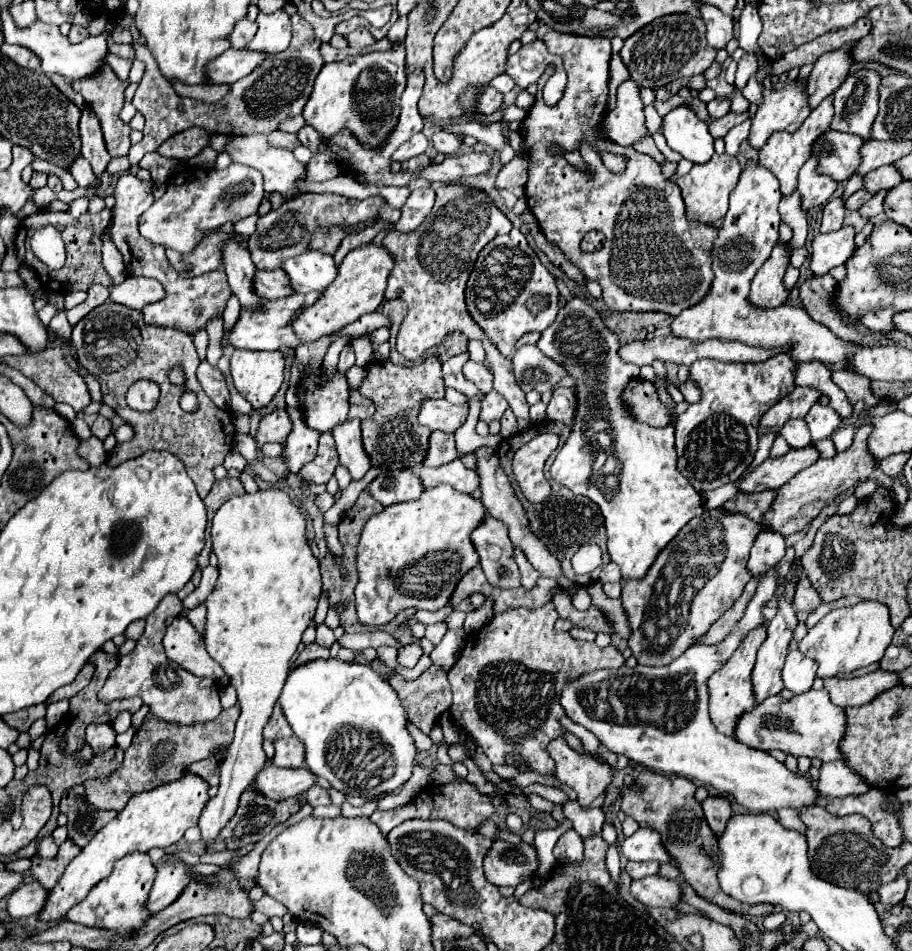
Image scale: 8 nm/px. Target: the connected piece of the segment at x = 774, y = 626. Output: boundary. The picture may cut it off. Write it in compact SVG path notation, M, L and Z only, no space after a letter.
M786 583L784 585L784 591L782 591L782 597L780 597L780 603L778 603L778 615L768 623L768 637L766 641L762 643L762 647L758 649L758 659L756 659L756 665L752 669L752 687L754 687L754 697L756 697L756 705L762 703L766 697L770 695L778 695L782 689L784 689L784 683L782 683L782 677L780 677L780 671L784 667L784 661L786 661L786 653L788 653L788 645L792 641L792 631L798 623L794 611L792 611L792 595L794 595L794 589L796 589L796 583Z

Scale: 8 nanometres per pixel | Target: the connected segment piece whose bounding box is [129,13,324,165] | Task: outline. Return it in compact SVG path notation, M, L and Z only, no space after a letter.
M298 13L292 15L290 21L292 21L292 39L288 49L284 53L278 53L276 57L264 59L250 75L236 81L218 103L204 103L196 99L178 97L170 87L170 83L162 77L150 49L140 43L140 34L134 21L129 28L133 37L132 47L136 51L136 59L146 63L146 73L140 81L140 87L132 103L138 109L138 113L144 115L146 127L144 127L144 139L138 145L130 147L130 163L138 165L146 153L156 151L160 143L172 137L176 133L176 119L178 119L178 133L190 127L202 127L208 129L210 133L222 133L222 135L254 135L254 133L268 135L278 127L282 119L300 115L304 103L312 93L314 79L320 73L324 59L320 55L322 41L316 37L312 25L304 21Z

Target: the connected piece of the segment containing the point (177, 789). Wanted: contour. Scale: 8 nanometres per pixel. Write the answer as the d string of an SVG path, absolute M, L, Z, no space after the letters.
M184 773L184 777L180 777L180 781L174 781L172 785L162 785L160 789L134 795L124 807L124 811L120 811L108 825L104 825L66 867L64 875L48 891L48 899L44 903L44 909L40 909L38 913L38 919L48 923L66 917L68 909L80 903L96 883L108 877L112 865L120 857L132 851L148 853L152 847L170 847L178 843L188 827L198 825L198 817L210 799L208 789L210 785L206 785L204 779L190 777L190 773Z

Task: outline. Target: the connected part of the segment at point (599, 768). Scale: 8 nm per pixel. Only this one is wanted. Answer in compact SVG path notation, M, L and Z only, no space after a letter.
M562 737L552 739L546 751L556 763L554 777L578 793L582 807L590 807L590 803L602 795L612 781L612 769L608 763L572 751Z

